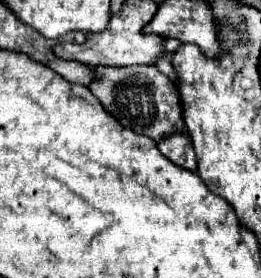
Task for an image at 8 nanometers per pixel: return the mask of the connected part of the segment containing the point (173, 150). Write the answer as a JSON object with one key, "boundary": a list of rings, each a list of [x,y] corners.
{"boundary":[[[174,134],[168,140],[160,142],[158,144],[158,150],[168,160],[172,160],[176,166],[182,166],[182,168],[192,170],[192,172],[196,170],[196,158],[194,158],[194,150],[192,150],[192,144],[190,144],[190,138],[188,136]]]}

